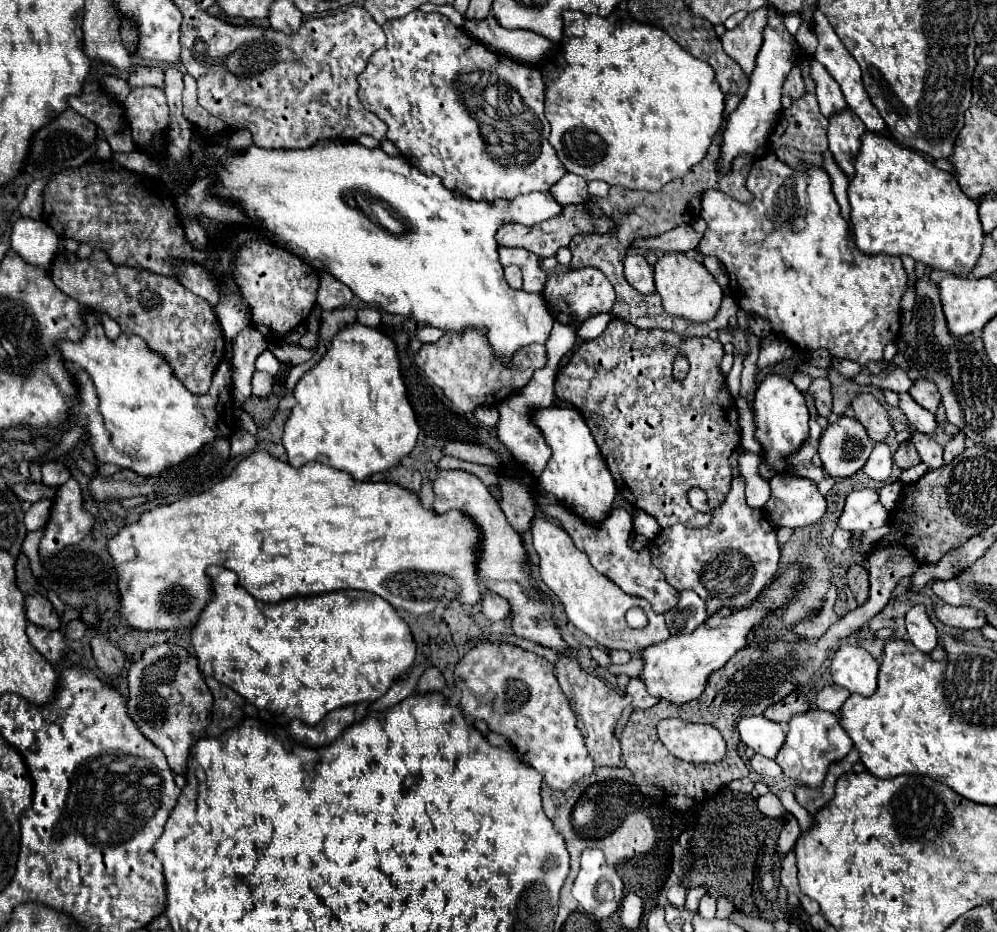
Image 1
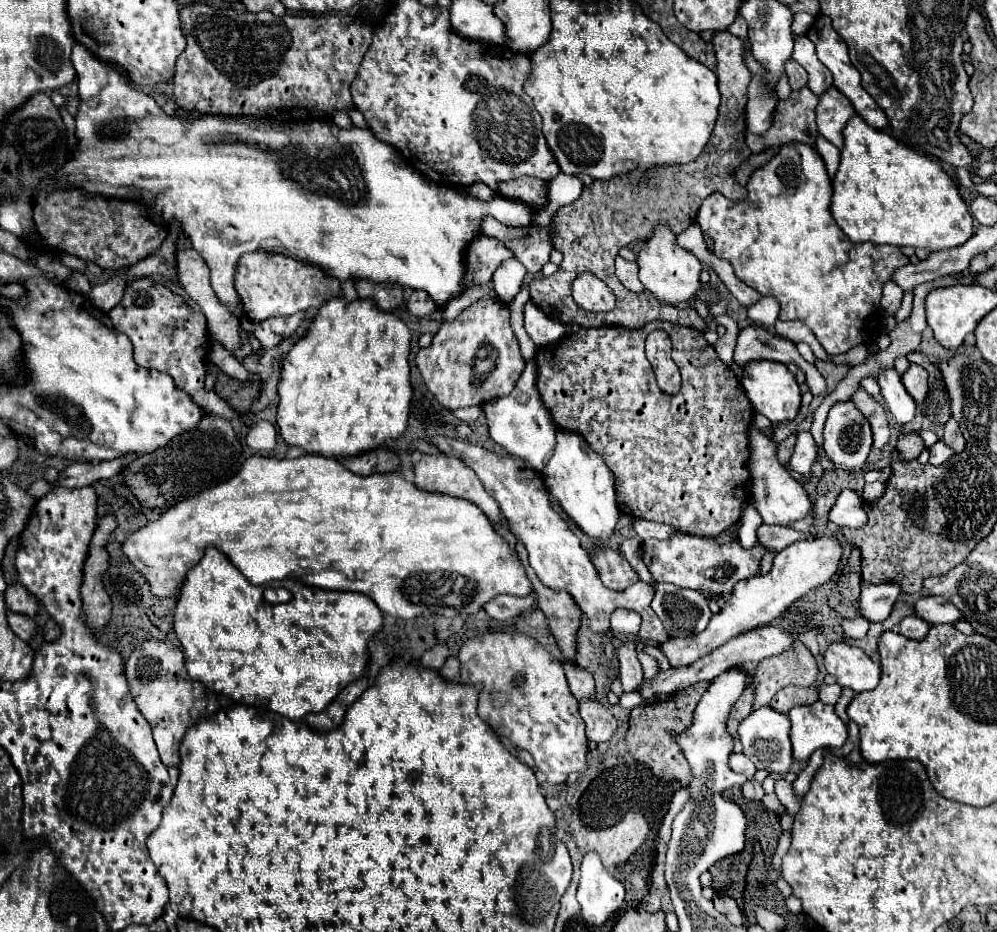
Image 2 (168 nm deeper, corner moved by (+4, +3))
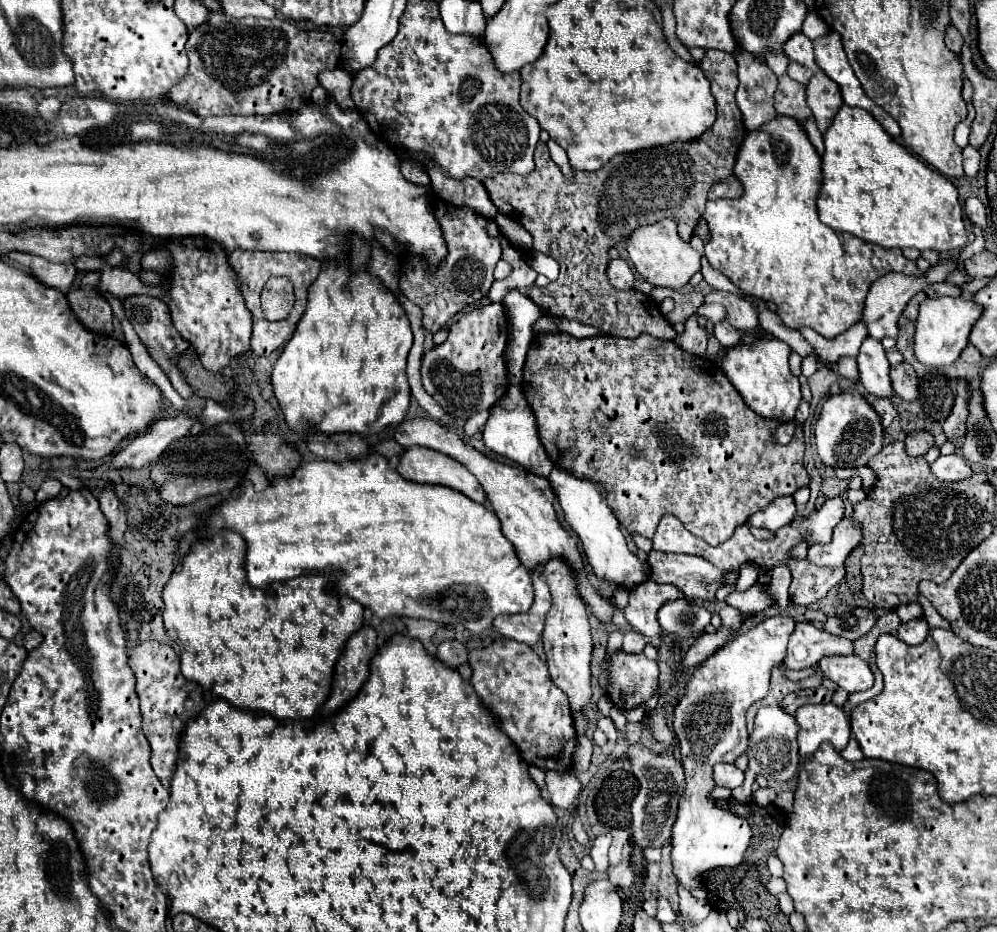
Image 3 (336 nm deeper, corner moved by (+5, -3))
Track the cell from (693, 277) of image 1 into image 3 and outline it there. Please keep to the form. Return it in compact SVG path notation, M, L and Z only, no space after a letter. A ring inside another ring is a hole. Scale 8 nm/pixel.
M662 219L652 225L638 227L630 235L626 249L640 277L654 287L668 287L680 291L688 285L690 277L700 271L700 253L680 239L676 231L676 223L672 219Z

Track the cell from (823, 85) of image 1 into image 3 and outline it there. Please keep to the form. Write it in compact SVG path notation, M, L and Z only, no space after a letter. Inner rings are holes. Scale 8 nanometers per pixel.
M802 33L792 35L792 37L784 43L784 53L786 53L792 61L796 61L796 63L804 65L806 69L810 69L814 75L818 73L816 59L814 59L814 47L812 47L812 41L806 39L806 35L802 35Z

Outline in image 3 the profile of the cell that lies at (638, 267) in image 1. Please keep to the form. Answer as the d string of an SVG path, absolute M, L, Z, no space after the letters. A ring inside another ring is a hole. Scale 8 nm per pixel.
M614 259L608 263L608 277L610 277L610 283L620 291L628 291L634 285L632 267L624 259Z

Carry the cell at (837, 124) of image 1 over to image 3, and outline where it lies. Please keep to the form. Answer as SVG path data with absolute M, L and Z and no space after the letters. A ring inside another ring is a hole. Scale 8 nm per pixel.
M818 71L806 85L806 97L820 133L826 133L826 129L834 121L834 115L838 113L838 107L842 107L844 103L840 87L822 71Z

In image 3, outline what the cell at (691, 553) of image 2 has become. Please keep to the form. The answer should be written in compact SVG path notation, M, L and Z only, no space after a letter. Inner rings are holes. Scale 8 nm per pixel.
M650 551L648 553L648 567L650 567L650 579L656 583L668 583L678 587L686 599L694 601L714 601L716 591L722 587L728 571L722 571L714 567L710 561L696 557L696 555L682 555L682 553L662 553L662 551Z

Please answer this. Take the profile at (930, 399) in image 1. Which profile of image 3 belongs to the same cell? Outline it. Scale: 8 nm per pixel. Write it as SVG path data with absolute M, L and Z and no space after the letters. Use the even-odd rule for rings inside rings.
M900 363L898 367L890 369L892 387L898 397L904 401L916 401L918 399L918 375L908 363Z

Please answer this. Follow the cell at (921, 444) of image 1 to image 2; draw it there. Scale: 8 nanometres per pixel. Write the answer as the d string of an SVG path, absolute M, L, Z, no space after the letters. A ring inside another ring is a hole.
M937 441L929 451L931 451L931 457L929 457L931 465L941 465L955 455L955 451L951 447L947 447L943 441Z

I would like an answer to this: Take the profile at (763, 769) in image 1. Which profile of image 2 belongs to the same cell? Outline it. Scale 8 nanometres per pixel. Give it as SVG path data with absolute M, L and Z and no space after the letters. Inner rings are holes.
M733 753L731 757L729 757L729 767L731 767L731 771L735 771L735 773L743 773L747 779L753 779L753 773L757 771L755 769L755 765L751 765L751 761L743 755L743 753Z

